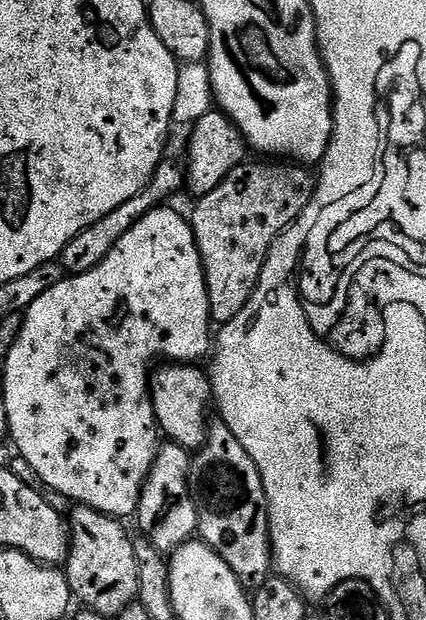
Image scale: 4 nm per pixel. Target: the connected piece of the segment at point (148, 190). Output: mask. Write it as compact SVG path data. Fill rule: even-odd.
M171 160L161 162L160 167L156 169L156 175L150 180L150 184L146 184L146 188L142 188L142 192L138 192L138 196L130 196L130 200L126 200L126 204L121 204L118 208L114 208L114 212L110 212L106 216L102 216L102 220L98 220L94 224L90 224L90 228L86 228L82 232L78 232L78 236L74 236L74 240L70 240L70 244L66 244L66 248L60 253L58 259L61 266L69 275L85 274L90 272L90 268L98 268L98 264L102 264L102 260L106 260L106 256L110 256L114 244L118 244L118 240L122 240L122 236L126 236L126 232L130 232L130 228L134 228L134 224L138 224L138 220L142 220L142 216L146 216L157 208L163 207L167 198L172 198L181 189L186 186L186 170L183 165L180 166Z

